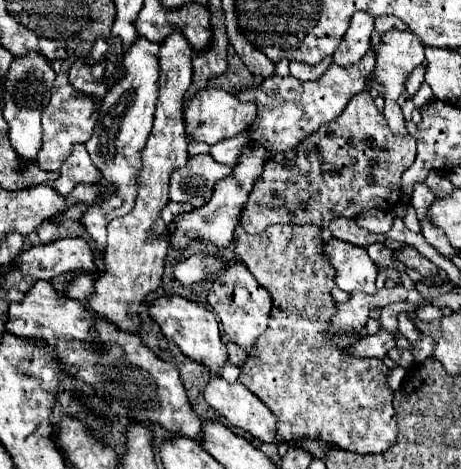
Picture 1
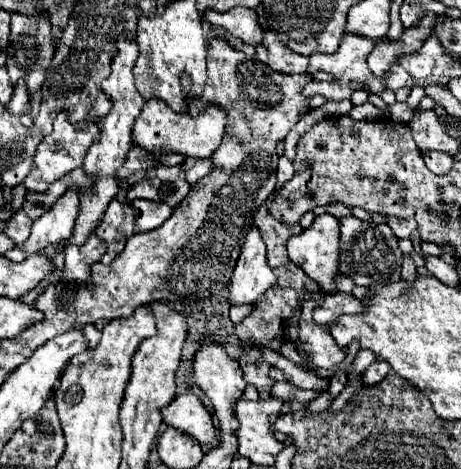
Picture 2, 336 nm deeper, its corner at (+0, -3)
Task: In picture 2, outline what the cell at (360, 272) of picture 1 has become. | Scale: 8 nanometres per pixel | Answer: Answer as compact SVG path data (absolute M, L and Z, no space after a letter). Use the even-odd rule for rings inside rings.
M320 214L314 218L312 226L302 230L302 234L292 236L286 242L286 250L288 250L288 258L302 268L312 280L316 280L320 284L320 288L332 292L334 286L334 278L338 276L338 240L340 240L340 228L338 228L338 220L330 214Z

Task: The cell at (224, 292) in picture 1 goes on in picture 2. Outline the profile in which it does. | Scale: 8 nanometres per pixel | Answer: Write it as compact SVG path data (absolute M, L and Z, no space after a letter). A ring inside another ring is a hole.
M252 228L242 246L240 258L234 268L230 302L254 304L268 288L276 284L276 276L266 260L266 246L258 228Z

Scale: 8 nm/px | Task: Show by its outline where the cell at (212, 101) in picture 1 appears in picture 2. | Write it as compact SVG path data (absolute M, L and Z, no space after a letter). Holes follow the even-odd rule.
M150 98L144 102L134 126L132 126L132 142L146 152L152 154L182 154L190 158L210 158L210 154L220 146L224 138L226 114L218 106L208 106L204 114L190 116L190 114L176 114L170 106L158 98Z

